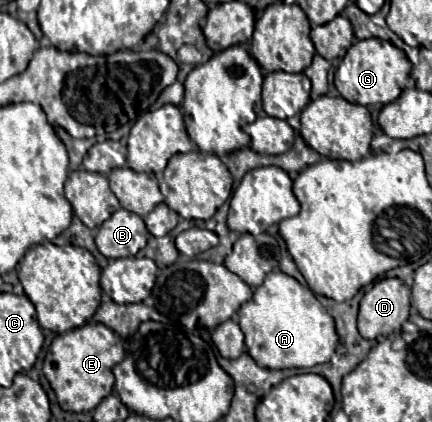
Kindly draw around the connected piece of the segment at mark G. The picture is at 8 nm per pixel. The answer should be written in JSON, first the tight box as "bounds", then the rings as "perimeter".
{"bounds":[334,38,412,106],"perimeter":[[[376,38],[358,40],[348,48],[346,56],[342,58],[340,66],[336,68],[334,86],[342,94],[344,100],[354,102],[354,104],[362,104],[362,106],[390,104],[406,88],[410,68],[412,68],[410,60],[394,44],[382,42],[382,40],[376,40]]]}

